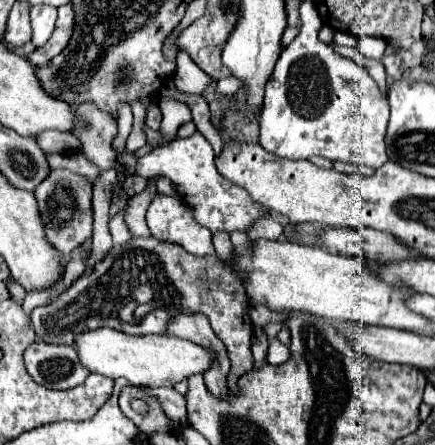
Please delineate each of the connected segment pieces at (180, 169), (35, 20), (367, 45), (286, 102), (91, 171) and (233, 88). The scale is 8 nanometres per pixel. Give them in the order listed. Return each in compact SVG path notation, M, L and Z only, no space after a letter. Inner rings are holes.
M199 130L185 140L173 140L167 146L153 148L151 154L139 158L137 174L143 178L151 178L153 174L169 178L175 184L179 198L191 208L195 222L209 228L213 234L219 230L225 230L229 234L235 230L247 232L259 218L269 214L265 206L253 202L245 189L228 183L228 180L219 174L215 166L215 152ZM211 174L217 176L213 182Z
M37 4L31 8L31 26L33 26L31 42L35 44L35 48L43 46L49 40L53 28L55 28L55 20L57 20L57 8L55 6Z
M363 38L363 40L361 40L361 52L363 52L367 58L381 60L381 56L383 56L383 52L385 52L385 40L381 40L381 38Z
M304 1L300 4L301 28L300 33L291 46L287 46L277 64L275 70L265 86L265 100L263 100L263 112L259 118L261 126L261 140L259 144L281 158L301 160L311 156L323 156L327 160L341 160L351 164L367 164L371 168L379 168L387 162L387 146L385 146L385 134L390 117L390 105L387 97L381 94L377 82L369 76L365 68L355 64L349 58L339 56L331 44L323 44L318 38L321 28L321 16L313 1Z
M53 154L49 156L49 164L51 170L55 168L69 168L81 176L87 176L91 182L95 182L95 178L99 176L99 168L95 164L91 164L85 154Z
M231 76L231 78L219 80L217 90L219 90L219 94L237 94L237 90L241 90L241 86L243 86L243 82L239 78Z

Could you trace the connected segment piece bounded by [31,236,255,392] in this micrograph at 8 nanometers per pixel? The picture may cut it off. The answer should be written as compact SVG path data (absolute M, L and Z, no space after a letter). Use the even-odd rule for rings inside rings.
M135 236L123 246L113 246L101 262L95 262L89 272L79 276L49 304L37 306L31 322L39 340L73 346L77 334L105 326L133 336L161 334L173 314L189 310L201 310L209 318L213 332L223 340L231 360L229 388L237 392L237 380L255 366L251 351L253 324L241 280L215 254L197 258L181 246L155 236ZM153 286L157 286L157 292Z

